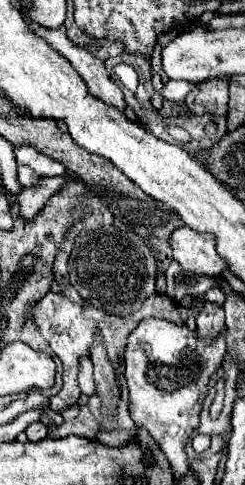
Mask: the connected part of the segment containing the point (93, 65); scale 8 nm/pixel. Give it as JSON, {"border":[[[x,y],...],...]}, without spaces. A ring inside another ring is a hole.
{"border":[[[27,20],[29,28],[41,36],[43,40],[47,40],[47,44],[57,50],[63,58],[67,58],[71,62],[71,66],[77,70],[77,74],[83,78],[83,82],[87,84],[91,96],[99,98],[105,104],[111,104],[117,110],[125,110],[125,100],[123,100],[123,92],[121,88],[113,82],[111,74],[105,68],[105,62],[91,56],[85,48],[79,48],[75,42],[71,42],[65,36],[65,28],[57,28],[57,30],[49,30],[49,28],[39,28],[39,24],[35,26],[35,22]]]}

